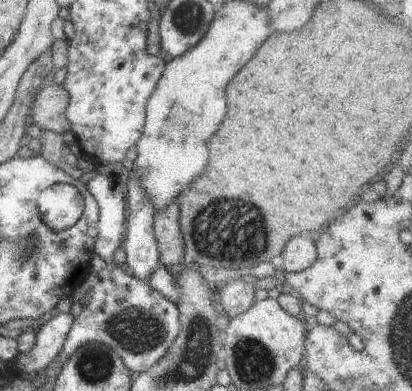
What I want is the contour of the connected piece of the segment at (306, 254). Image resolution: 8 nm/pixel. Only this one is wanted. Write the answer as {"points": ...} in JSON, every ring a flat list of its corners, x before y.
{"points":[[296,235,292,237,284,248,282,268,287,273,297,273,310,268,317,257,317,246,310,235]]}

